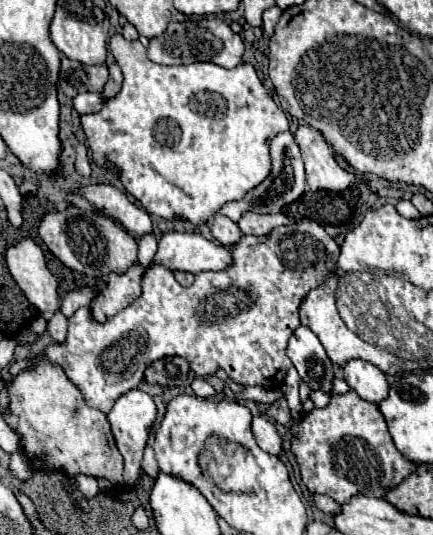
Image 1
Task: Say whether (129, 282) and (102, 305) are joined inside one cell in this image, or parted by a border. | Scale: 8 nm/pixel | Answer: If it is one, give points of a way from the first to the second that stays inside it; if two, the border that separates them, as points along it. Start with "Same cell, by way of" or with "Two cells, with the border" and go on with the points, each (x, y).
Same cell, by way of (117, 298)

